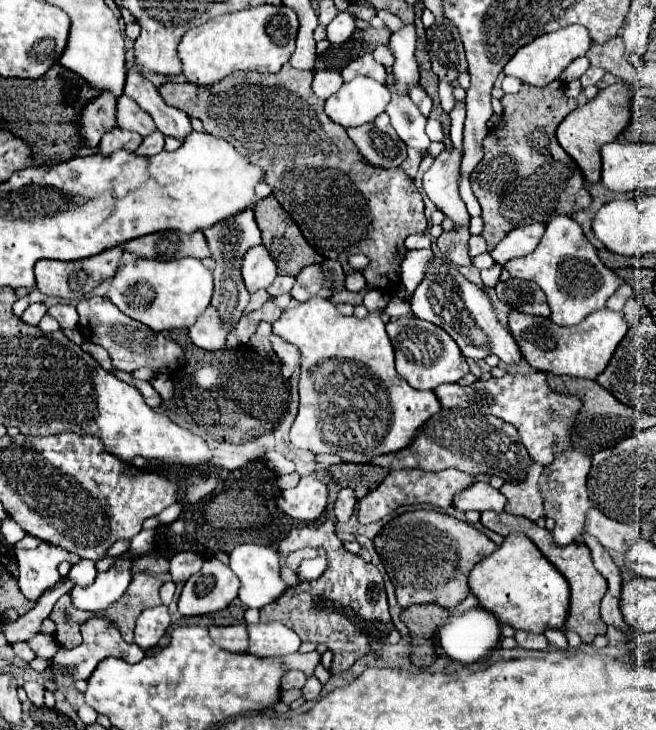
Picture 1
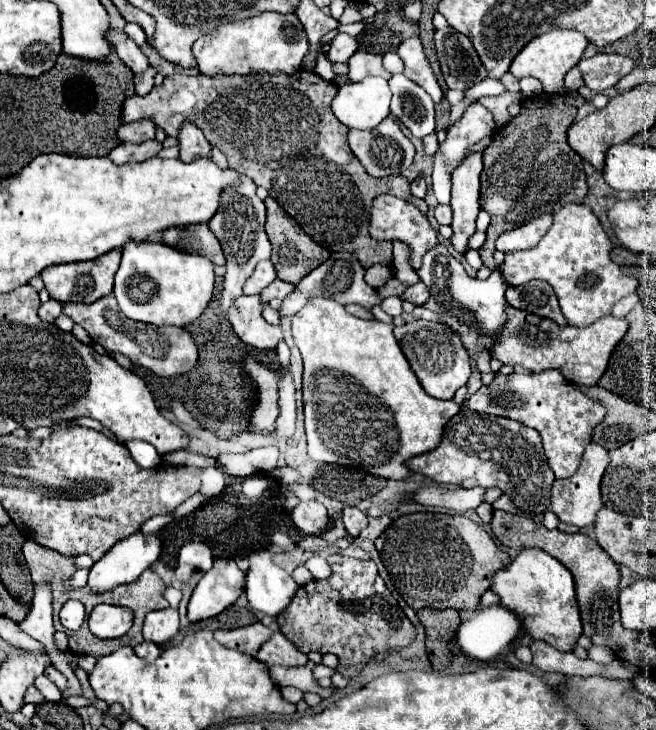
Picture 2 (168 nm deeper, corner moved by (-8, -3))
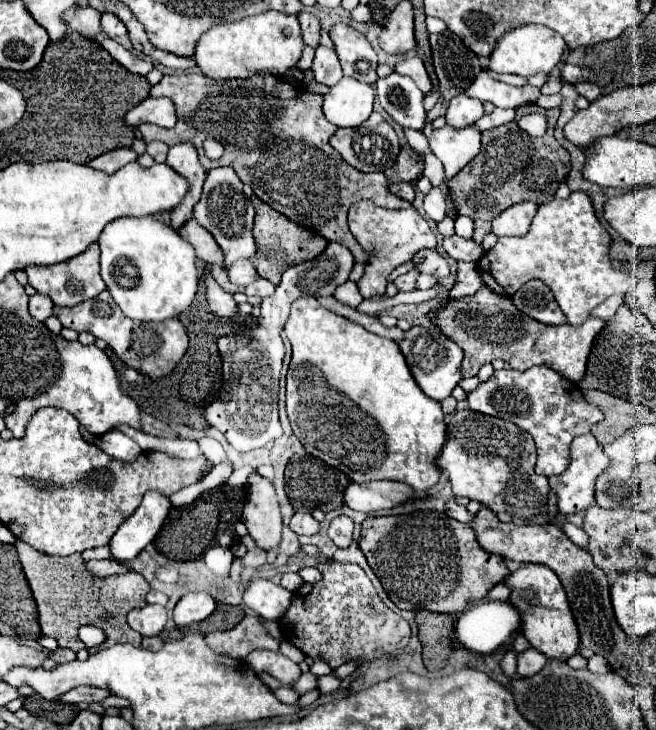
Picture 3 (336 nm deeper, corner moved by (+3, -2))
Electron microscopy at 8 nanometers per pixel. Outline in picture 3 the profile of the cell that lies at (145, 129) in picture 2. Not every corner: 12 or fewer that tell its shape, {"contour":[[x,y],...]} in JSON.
{"contour":[[146,97],[124,119],[172,127],[174,103],[168,97]]}

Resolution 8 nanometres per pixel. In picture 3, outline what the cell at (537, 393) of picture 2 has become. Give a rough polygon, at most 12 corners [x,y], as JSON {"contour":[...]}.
{"contour":[[546,365],[494,371],[472,411],[534,437],[536,473],[564,473],[604,419]]}

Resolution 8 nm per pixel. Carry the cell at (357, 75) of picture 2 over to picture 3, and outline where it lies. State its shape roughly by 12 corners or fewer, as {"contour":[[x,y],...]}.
{"contour":[[334,23],[330,37],[344,75],[378,79],[376,51],[360,31]]}

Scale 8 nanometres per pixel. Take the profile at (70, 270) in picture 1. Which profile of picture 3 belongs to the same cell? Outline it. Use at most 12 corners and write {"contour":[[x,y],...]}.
{"contour":[[100,247],[56,265],[32,265],[28,283],[72,307],[106,289]]}

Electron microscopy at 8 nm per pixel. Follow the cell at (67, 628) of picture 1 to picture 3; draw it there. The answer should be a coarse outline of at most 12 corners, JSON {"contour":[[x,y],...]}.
{"contour":[[14,543],[40,627],[80,651],[82,625],[142,643],[126,621],[146,605],[140,573],[96,579],[78,553],[52,557]]}

